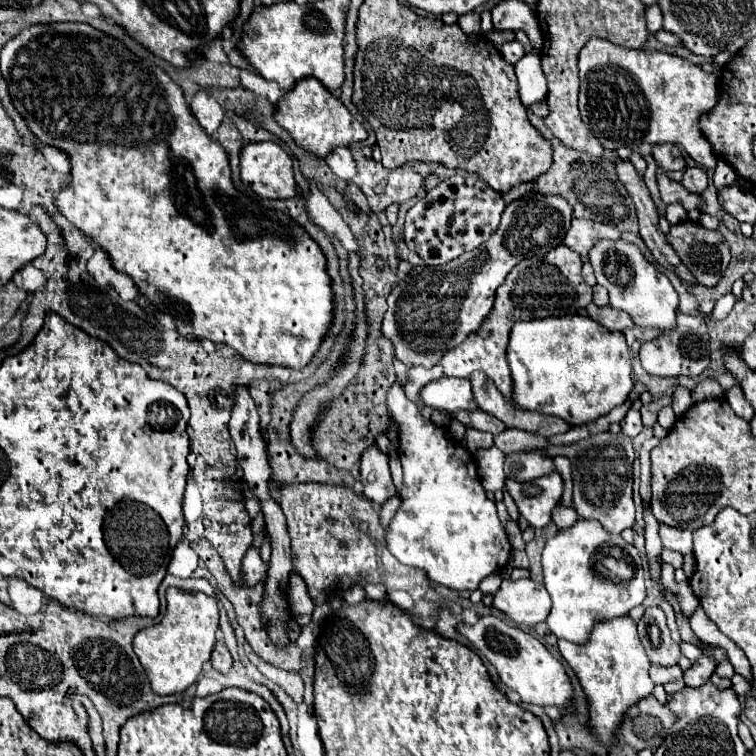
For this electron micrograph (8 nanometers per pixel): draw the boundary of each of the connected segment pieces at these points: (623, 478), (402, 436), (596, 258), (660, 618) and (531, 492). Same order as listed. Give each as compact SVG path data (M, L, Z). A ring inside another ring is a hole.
M597 433L571 445L553 445L545 451L565 455L571 461L573 471L573 507L583 519L597 519L609 533L621 533L635 523L635 505L631 497L633 485L633 445L623 433Z
M399 381L387 391L387 411L391 421L399 425L397 451L403 465L401 505L385 533L387 549L401 563L423 569L439 585L475 591L485 577L507 565L511 546L513 550L525 550L522 530L511 518L503 529L495 503L487 499L479 481L477 463L469 449L457 443L431 417L425 417L417 403L405 397Z
M623 239L595 241L595 245L589 249L587 259L593 267L597 283L609 291L611 307L627 311L635 325L641 327L657 327L659 331L675 327L679 303L675 289L669 283L669 279L663 273L659 273L655 265L651 265L633 243L627 243Z
M653 605L645 609L645 615L637 623L639 627L639 639L651 659L651 663L661 663L661 665L675 665L677 657L681 655L679 645L671 639L667 623L665 623L665 613L661 607Z
M557 471L529 483L505 477L505 489L517 503L519 513L531 523L531 527L539 529L551 521L551 511L561 501L563 481Z

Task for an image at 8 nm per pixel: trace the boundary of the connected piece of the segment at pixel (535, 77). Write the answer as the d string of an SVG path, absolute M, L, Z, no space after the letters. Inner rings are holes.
M530 52L515 64L518 91L524 106L541 101L547 95L547 80L541 67L541 56ZM531 69L531 71L529 71Z

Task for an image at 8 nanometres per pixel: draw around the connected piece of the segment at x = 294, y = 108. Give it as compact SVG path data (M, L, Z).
M317 79L297 81L295 89L287 91L277 107L275 119L285 127L299 147L309 149L313 155L325 159L337 147L349 147L367 139L367 129L349 113L349 109Z

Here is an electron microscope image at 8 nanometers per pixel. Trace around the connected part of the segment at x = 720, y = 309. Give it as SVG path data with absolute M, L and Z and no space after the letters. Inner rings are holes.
M729 293L729 295L725 295L725 297L715 301L713 313L709 317L711 319L725 319L729 315L729 311L733 309L733 305L735 305L735 297L733 297L733 293Z

